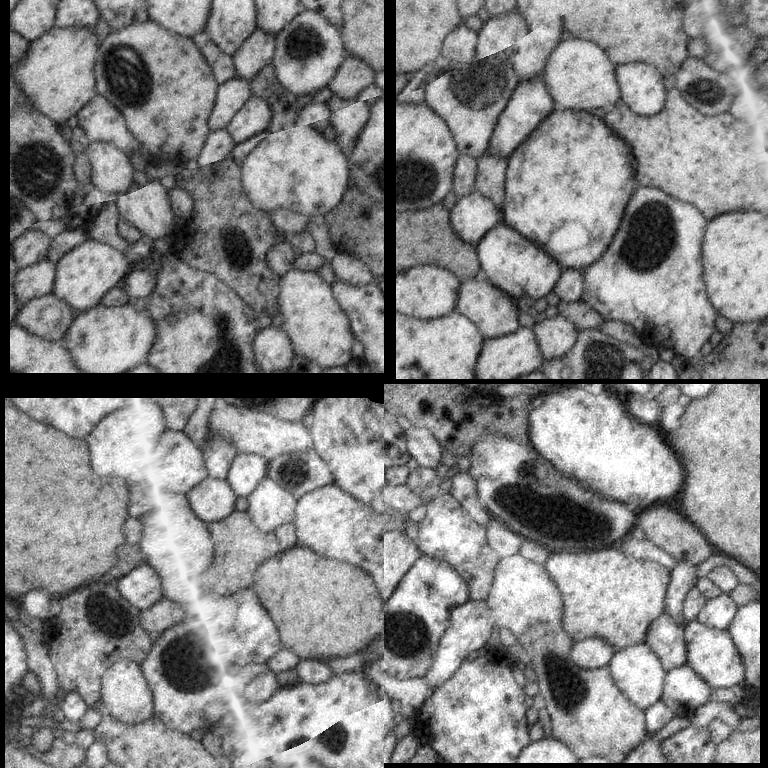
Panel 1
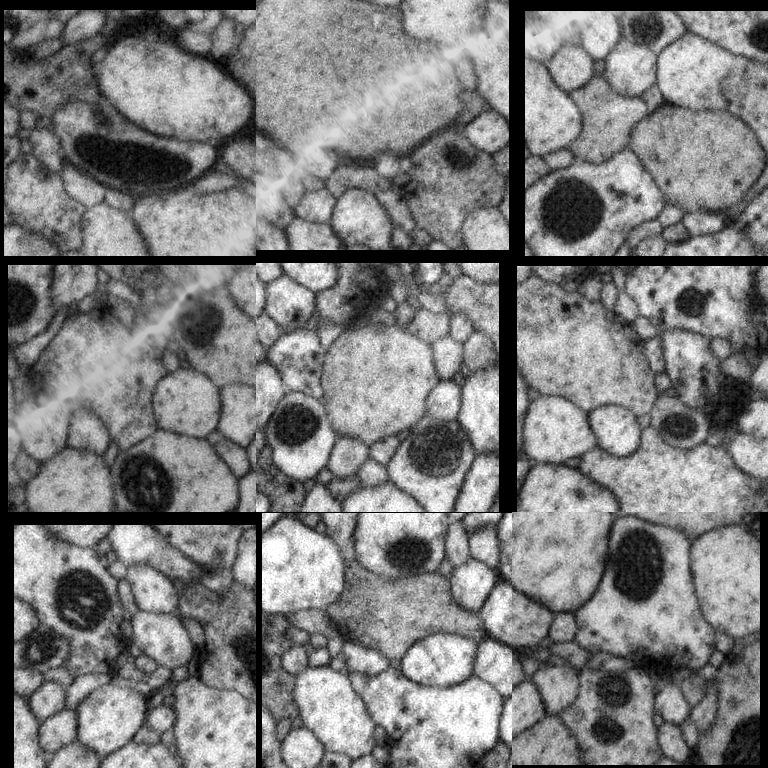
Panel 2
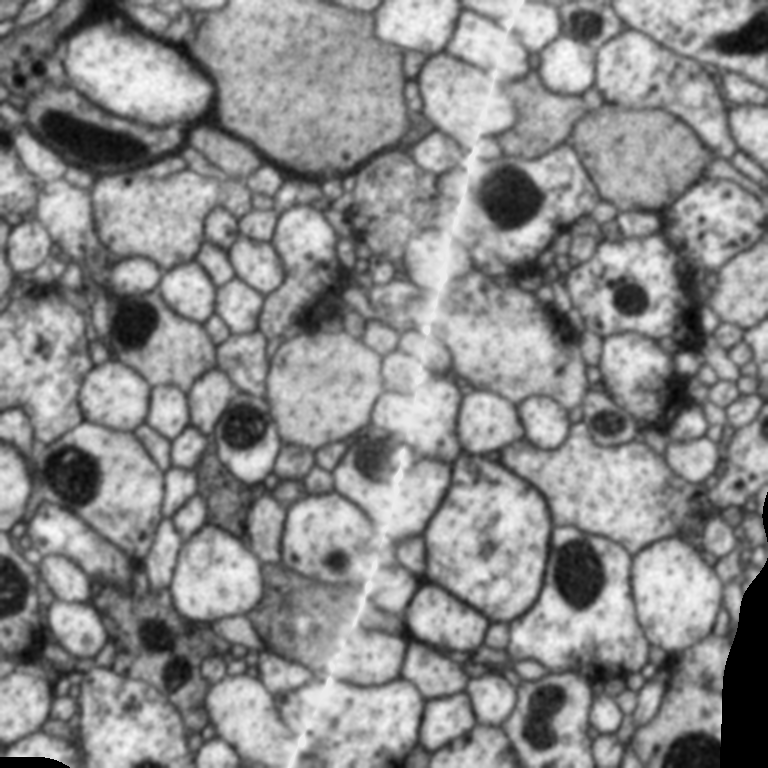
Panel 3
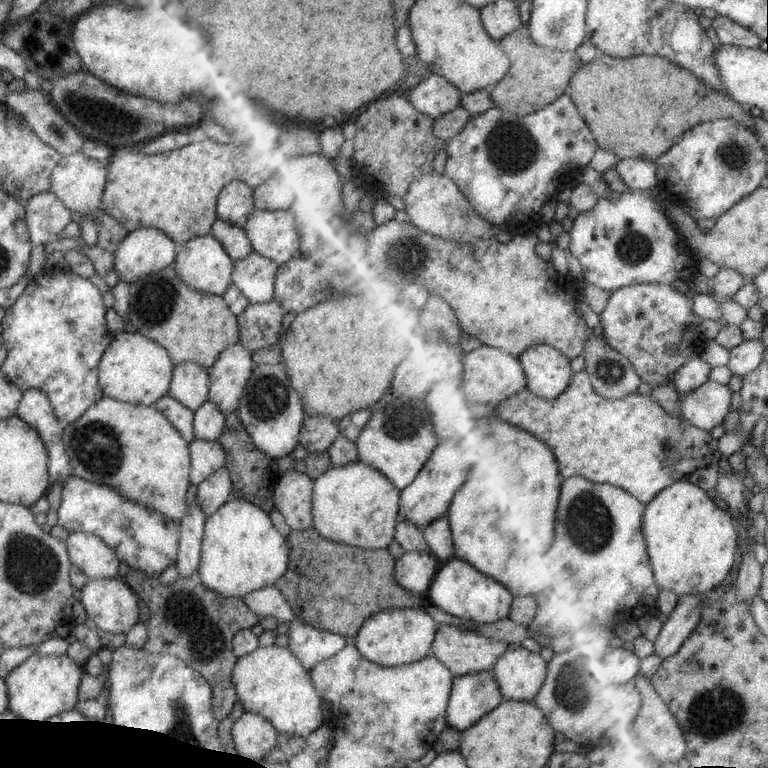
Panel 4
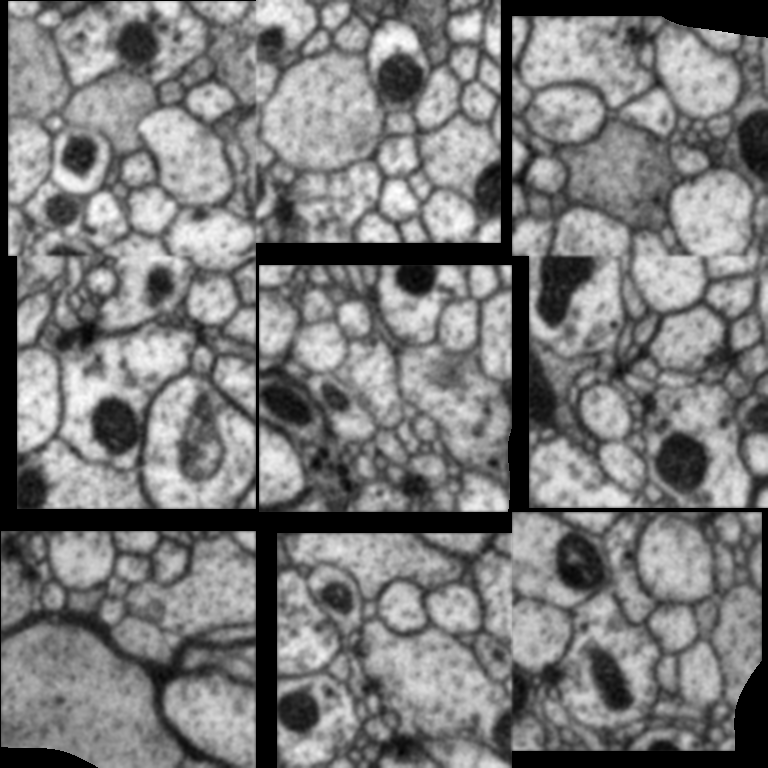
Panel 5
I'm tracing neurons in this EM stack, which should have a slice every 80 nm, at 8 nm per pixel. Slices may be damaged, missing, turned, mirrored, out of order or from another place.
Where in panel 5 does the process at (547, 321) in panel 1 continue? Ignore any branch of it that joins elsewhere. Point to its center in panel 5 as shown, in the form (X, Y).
(212, 299)

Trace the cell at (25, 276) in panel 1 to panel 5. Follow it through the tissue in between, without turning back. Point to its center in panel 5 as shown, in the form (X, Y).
(742, 331)

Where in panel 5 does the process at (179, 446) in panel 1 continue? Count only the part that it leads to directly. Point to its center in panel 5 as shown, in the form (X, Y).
(151, 209)

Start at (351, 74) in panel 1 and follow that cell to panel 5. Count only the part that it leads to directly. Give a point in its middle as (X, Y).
(353, 37)

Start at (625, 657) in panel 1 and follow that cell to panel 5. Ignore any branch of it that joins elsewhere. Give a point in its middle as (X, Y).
(452, 218)

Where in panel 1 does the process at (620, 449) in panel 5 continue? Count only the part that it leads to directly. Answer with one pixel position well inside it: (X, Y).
(111, 170)

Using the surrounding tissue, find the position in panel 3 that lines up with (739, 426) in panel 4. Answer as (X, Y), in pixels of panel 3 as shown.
(731, 483)

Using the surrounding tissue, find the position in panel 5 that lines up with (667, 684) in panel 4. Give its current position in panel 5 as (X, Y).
(55, 256)

